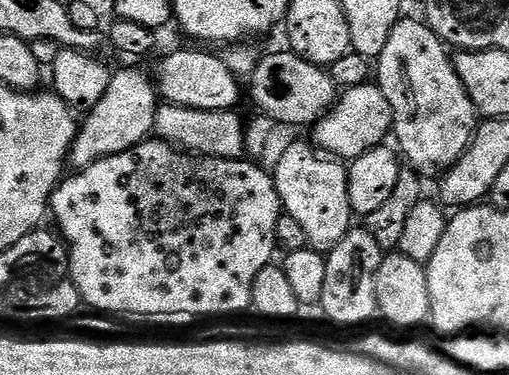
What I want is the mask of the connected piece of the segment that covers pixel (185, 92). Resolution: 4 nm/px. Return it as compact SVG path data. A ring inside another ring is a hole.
M196 48L200 50L172 50L168 55L165 56L164 59L161 60L160 63L156 66L156 74L154 73L154 81L156 84L156 88L159 94L159 97L163 99L164 102L169 102L170 104L178 104L182 108L194 108L195 110L230 110L236 107L239 107L240 102L240 82L236 79L237 71L233 69L231 65L227 61L224 62L219 58L216 54L207 54L207 49L204 48Z

